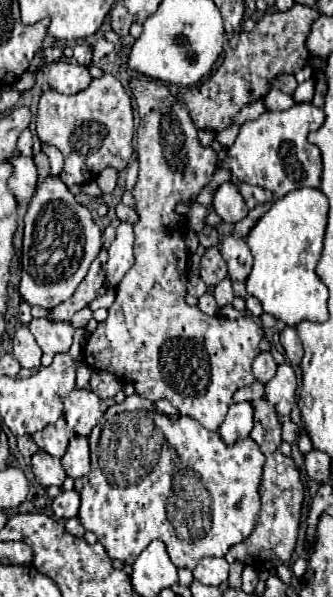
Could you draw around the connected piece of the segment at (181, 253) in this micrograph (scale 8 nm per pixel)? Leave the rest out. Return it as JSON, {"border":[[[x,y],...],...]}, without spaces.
{"border":[[[136,77],[130,83],[130,89],[136,97],[140,115],[136,149],[140,173],[132,189],[134,211],[140,215],[138,223],[134,223],[136,261],[132,269],[124,275],[124,279],[116,285],[116,301],[108,309],[108,319],[98,323],[96,331],[88,337],[82,357],[90,369],[106,369],[124,383],[132,383],[136,393],[144,399],[168,399],[180,415],[188,415],[200,421],[206,429],[216,431],[226,417],[232,395],[240,387],[252,385],[256,381],[252,375],[252,361],[260,353],[258,343],[264,337],[264,331],[250,317],[240,317],[236,321],[222,315],[210,317],[198,307],[190,307],[186,303],[188,249],[184,241],[184,225],[180,229],[180,223],[184,223],[186,217],[176,213],[176,205],[180,201],[194,201],[198,197],[198,193],[212,181],[212,175],[218,167],[218,157],[212,147],[204,147],[198,141],[198,131],[186,107],[176,101],[166,85],[148,77]]]}

